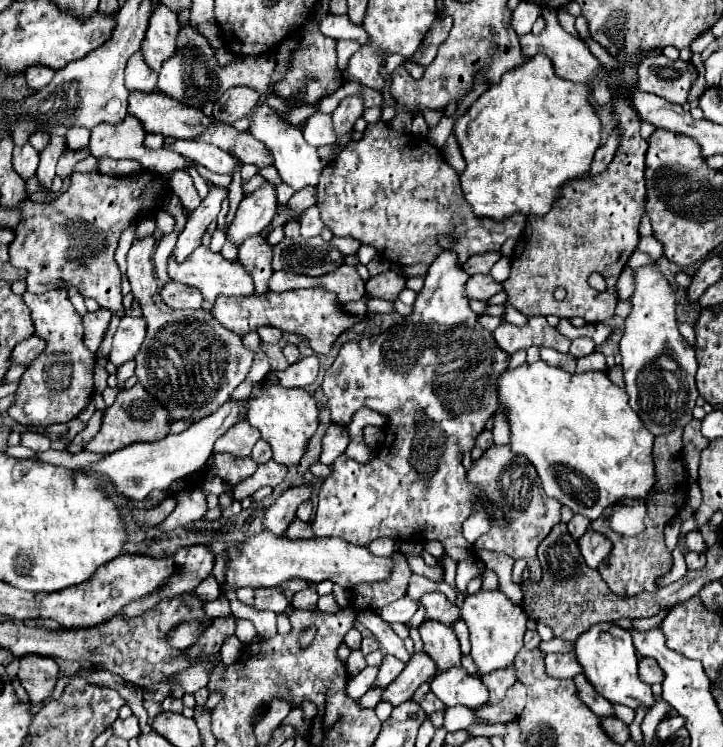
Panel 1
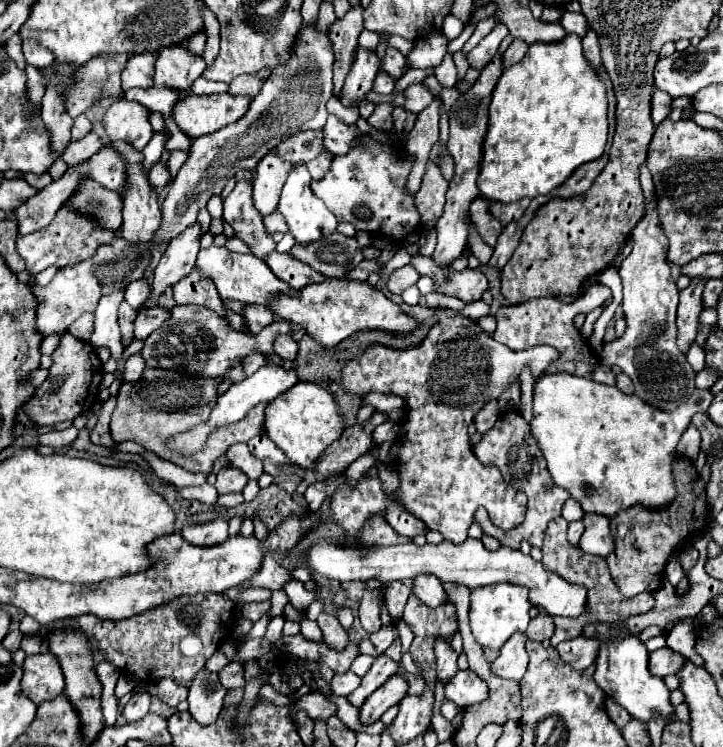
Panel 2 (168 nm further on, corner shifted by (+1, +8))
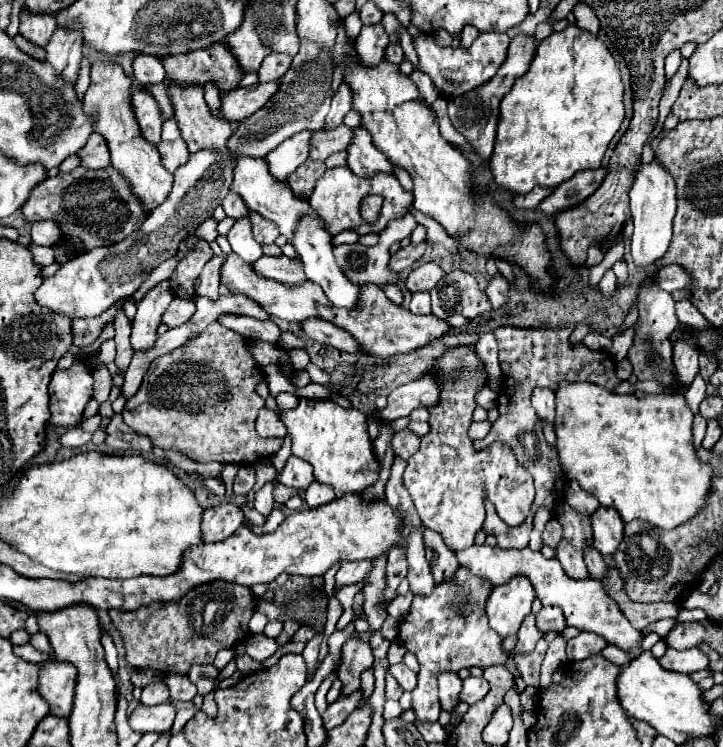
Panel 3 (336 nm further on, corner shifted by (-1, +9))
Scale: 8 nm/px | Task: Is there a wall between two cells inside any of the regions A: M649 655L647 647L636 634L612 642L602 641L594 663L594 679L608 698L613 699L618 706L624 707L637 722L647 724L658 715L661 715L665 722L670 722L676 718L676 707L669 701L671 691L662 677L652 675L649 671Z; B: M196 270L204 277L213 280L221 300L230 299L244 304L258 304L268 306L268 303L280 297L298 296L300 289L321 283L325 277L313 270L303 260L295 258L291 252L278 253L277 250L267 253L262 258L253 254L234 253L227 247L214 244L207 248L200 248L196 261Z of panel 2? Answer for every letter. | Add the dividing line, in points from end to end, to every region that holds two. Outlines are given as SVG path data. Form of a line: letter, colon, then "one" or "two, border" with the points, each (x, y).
A: one
B: two, border (262, 258), (261, 260), (264, 264), (278, 278), (298, 291)

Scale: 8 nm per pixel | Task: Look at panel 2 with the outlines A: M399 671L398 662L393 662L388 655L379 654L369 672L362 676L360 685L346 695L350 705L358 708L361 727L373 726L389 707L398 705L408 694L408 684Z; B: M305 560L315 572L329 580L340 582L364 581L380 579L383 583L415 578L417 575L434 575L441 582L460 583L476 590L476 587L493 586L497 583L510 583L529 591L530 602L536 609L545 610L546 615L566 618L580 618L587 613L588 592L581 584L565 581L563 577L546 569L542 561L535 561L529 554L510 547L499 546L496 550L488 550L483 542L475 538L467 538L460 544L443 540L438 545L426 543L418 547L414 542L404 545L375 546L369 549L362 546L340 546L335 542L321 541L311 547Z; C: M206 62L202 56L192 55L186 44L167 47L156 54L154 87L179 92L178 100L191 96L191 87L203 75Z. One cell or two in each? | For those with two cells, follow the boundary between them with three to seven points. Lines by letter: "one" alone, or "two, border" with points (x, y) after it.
A: two, border (398, 673), (391, 675), (359, 708)
B: one
C: one

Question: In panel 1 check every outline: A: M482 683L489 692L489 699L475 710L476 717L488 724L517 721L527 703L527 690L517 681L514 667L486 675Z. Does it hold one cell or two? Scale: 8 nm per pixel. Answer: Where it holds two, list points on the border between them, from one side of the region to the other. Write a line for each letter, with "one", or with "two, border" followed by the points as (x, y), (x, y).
A: two, border (516, 679), (499, 702), (485, 704)

